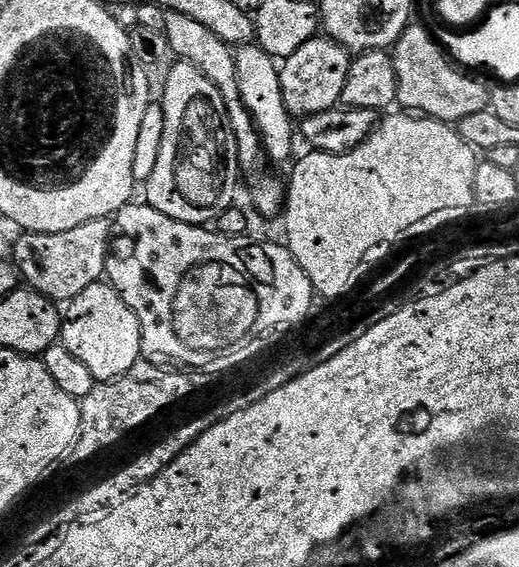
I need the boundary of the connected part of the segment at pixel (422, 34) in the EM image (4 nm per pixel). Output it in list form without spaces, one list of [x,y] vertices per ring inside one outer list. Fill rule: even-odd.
[[[410,23],[391,50],[393,70],[397,76],[397,105],[410,114],[446,123],[462,121],[467,119],[467,115],[475,115],[475,111],[490,108],[490,90],[485,90],[475,78],[460,73],[465,71],[450,60],[438,38],[430,33],[423,26]]]

